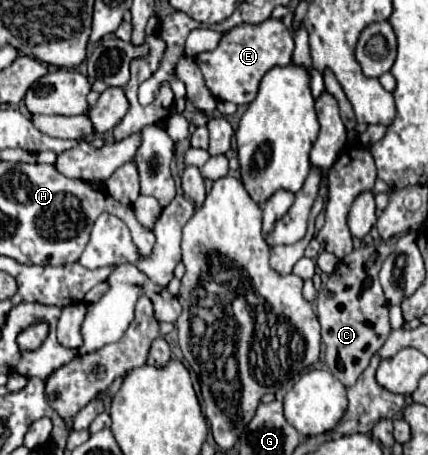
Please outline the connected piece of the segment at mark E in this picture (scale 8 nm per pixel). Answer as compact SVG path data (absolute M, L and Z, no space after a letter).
M266 19L258 25L236 25L226 31L216 49L196 55L196 63L202 69L204 83L218 101L232 101L236 105L248 105L258 93L262 77L272 67L286 67L292 61L294 39L292 33L278 19Z

